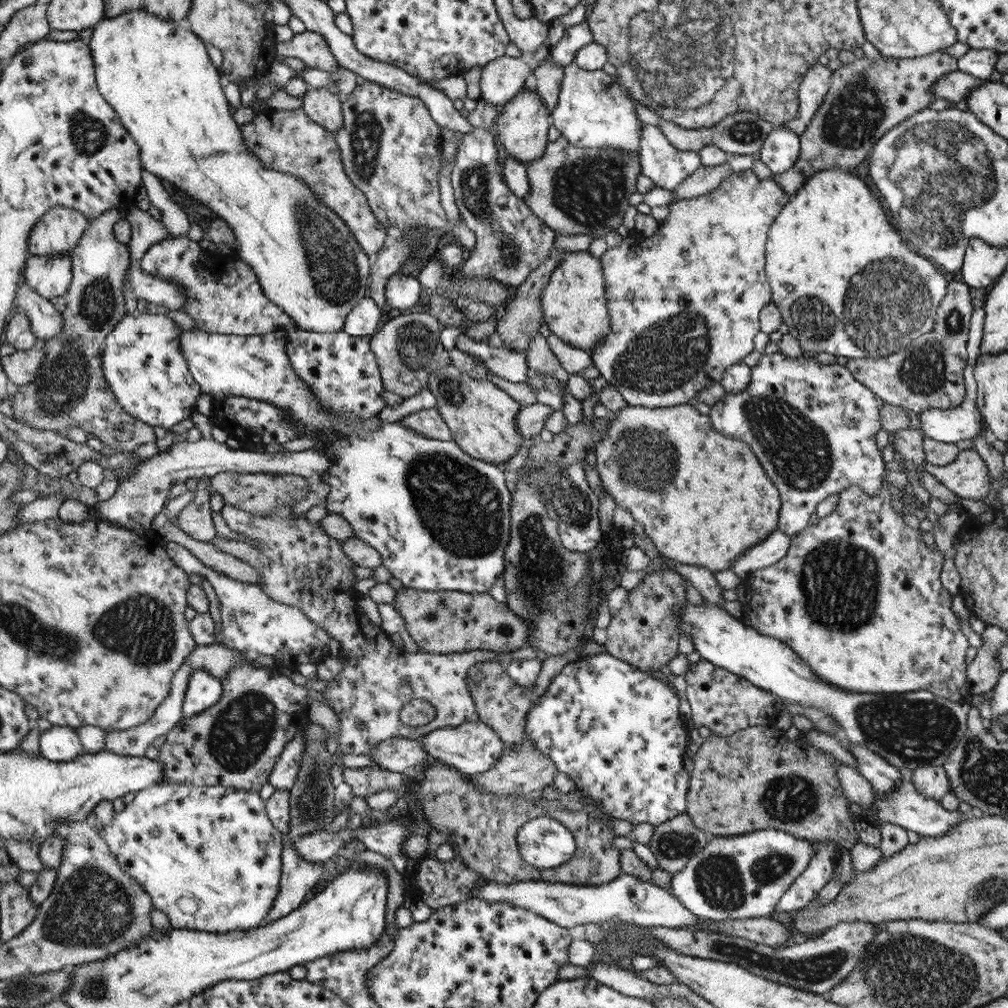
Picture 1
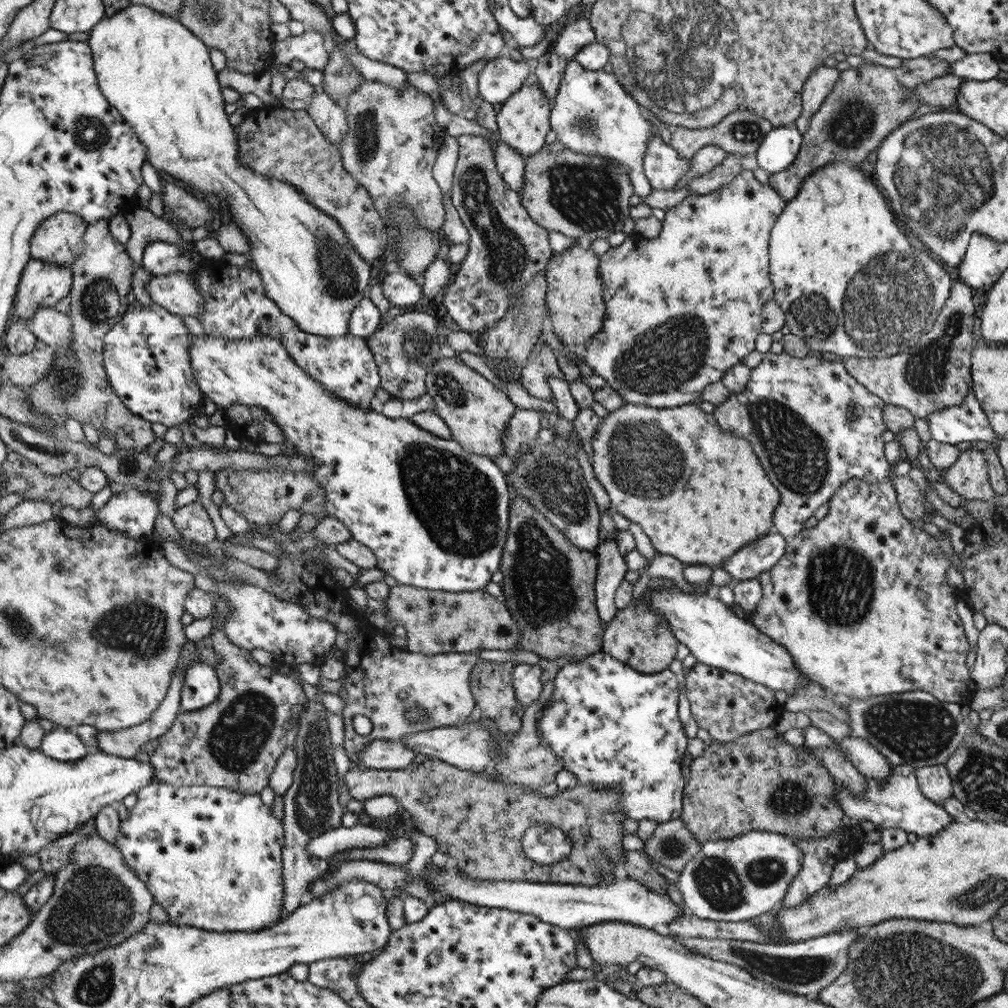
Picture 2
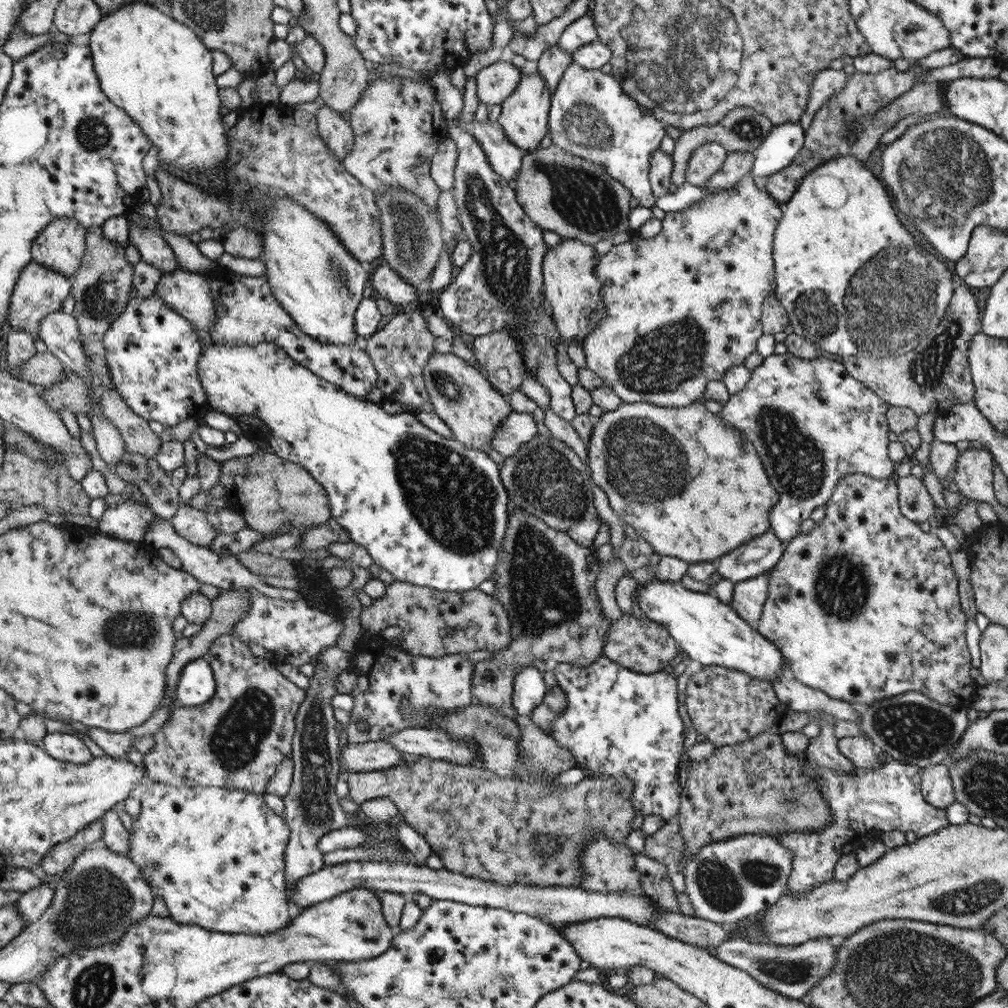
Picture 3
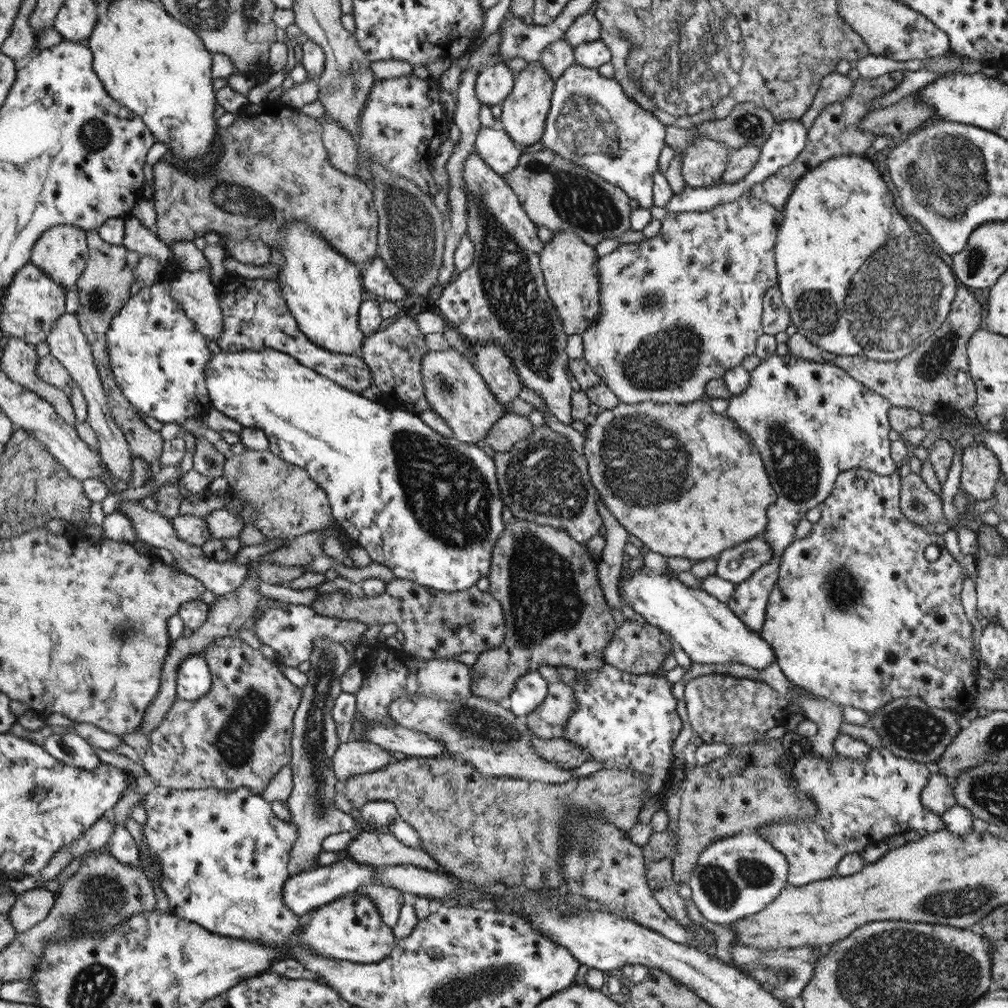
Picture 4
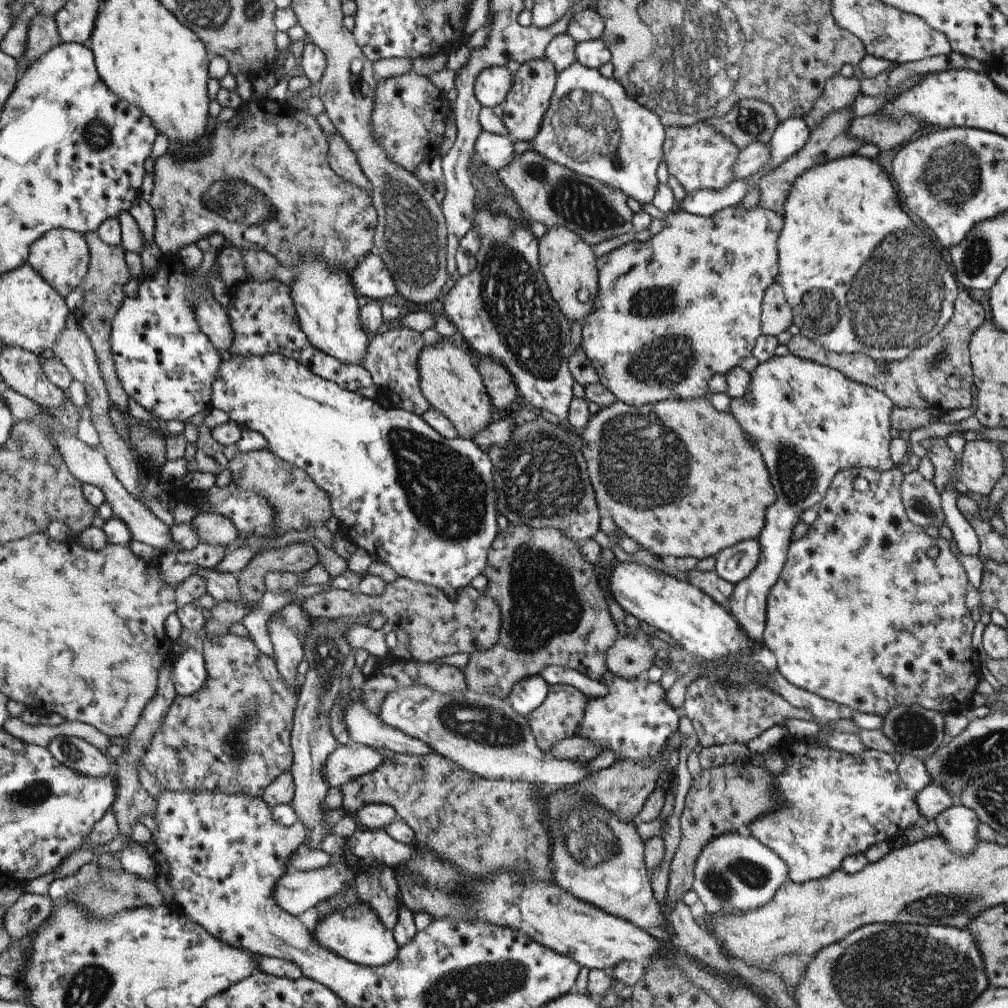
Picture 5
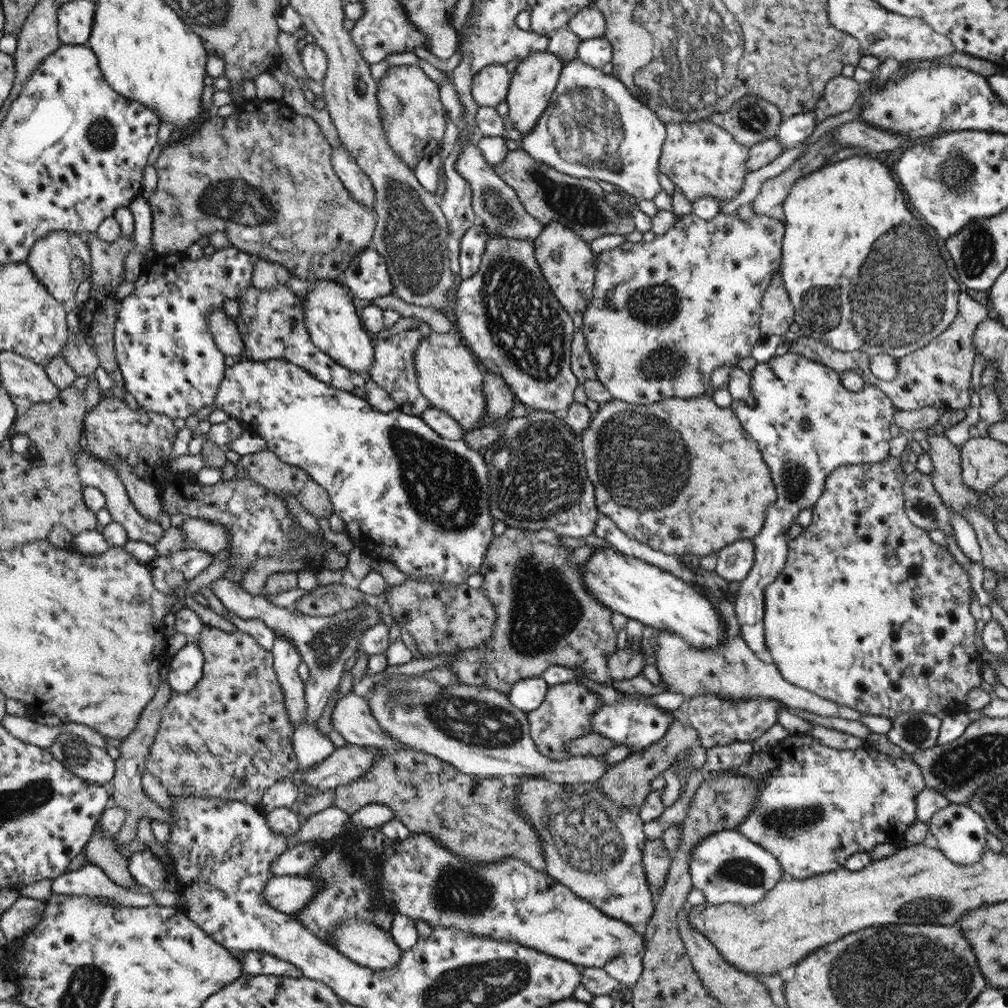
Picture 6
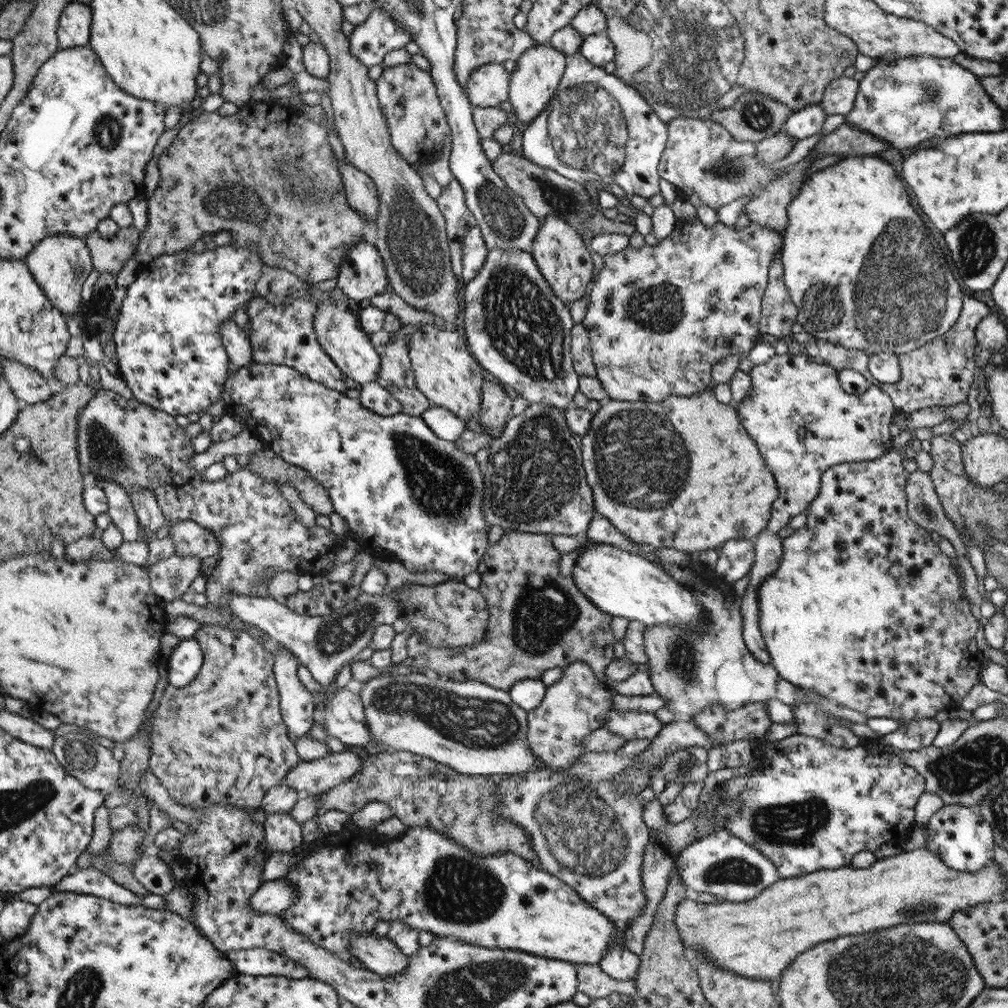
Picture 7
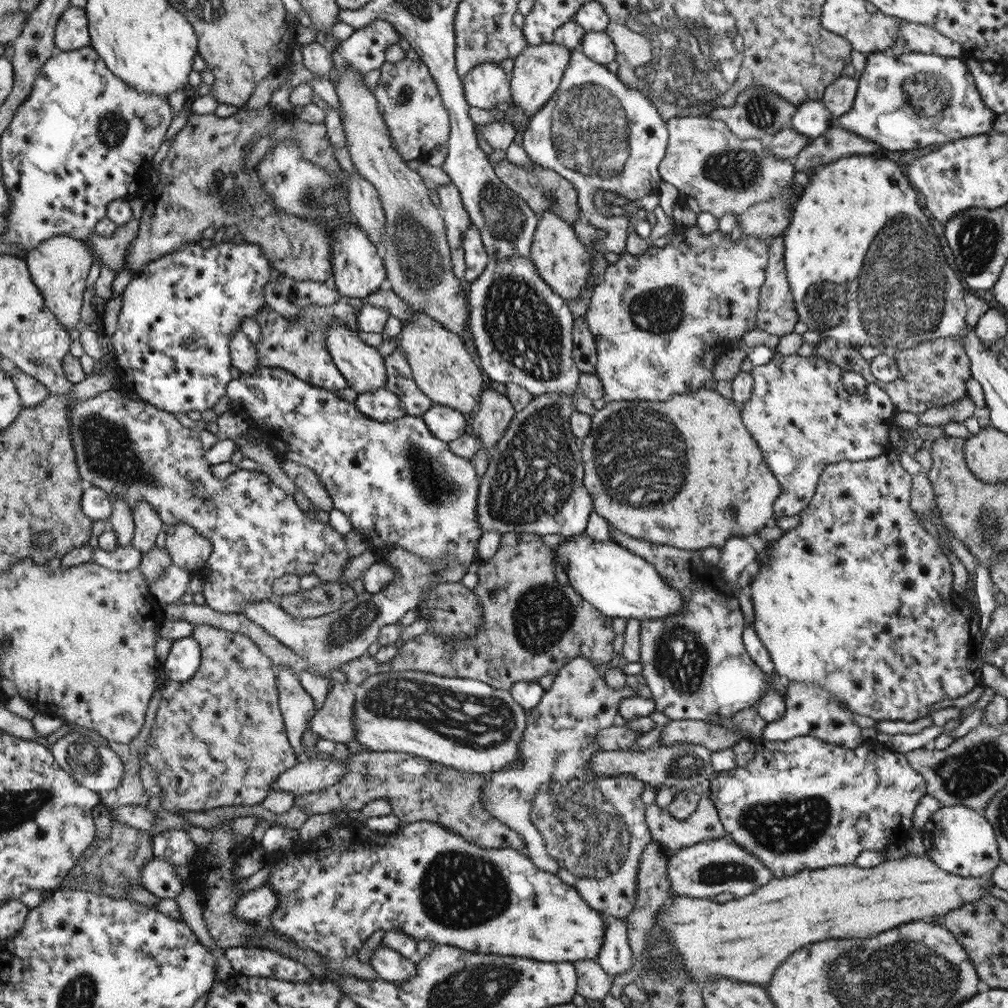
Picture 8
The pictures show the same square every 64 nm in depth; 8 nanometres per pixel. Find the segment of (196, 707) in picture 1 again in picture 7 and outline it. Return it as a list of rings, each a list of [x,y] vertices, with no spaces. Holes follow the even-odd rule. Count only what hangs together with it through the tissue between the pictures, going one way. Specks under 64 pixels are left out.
[[[181,639],[167,661],[169,684],[184,688],[196,678],[203,663],[203,650],[197,640]]]

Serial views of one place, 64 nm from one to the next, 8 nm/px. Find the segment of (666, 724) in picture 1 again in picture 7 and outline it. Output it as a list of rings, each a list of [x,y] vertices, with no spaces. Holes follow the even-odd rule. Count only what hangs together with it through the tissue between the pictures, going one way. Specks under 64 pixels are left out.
[[[612,709],[607,716],[605,726],[615,735],[623,736],[623,739],[636,740],[636,738],[653,739],[658,736],[664,725],[654,715],[641,711],[620,711]]]

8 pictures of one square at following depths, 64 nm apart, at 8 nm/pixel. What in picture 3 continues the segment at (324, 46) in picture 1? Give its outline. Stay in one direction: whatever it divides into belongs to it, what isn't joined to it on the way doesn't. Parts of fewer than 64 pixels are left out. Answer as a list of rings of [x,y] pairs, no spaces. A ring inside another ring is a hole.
[[[306,34],[307,37],[304,41],[296,45],[296,49],[293,50],[290,44],[285,40],[278,40],[275,38],[270,43],[270,66],[271,70],[278,70],[283,64],[286,64],[290,60],[291,56],[296,53],[300,55],[300,58],[304,61],[304,64],[316,74],[320,74],[320,71],[325,65],[325,52],[322,45],[318,42],[318,38]]]

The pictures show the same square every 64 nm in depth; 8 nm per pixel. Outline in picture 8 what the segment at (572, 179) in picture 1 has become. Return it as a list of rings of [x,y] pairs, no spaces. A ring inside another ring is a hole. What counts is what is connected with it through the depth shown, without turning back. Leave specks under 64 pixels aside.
[[[508,159],[498,161],[493,167],[498,178],[517,196],[520,196],[527,205],[537,214],[541,215],[544,211],[553,212],[556,216],[566,222],[573,224],[582,209],[579,206],[579,194],[577,188],[566,180],[561,174],[554,172],[552,169],[536,167],[536,169],[524,169]]]

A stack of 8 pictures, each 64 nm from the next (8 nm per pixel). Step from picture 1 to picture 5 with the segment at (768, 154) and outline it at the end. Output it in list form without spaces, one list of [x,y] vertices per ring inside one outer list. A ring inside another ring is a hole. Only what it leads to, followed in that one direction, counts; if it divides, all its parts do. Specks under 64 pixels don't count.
[[[804,117],[780,120],[768,144],[772,149],[770,160],[763,166],[776,165],[794,156],[810,137]],[[745,179],[735,180],[722,190],[686,192],[687,195],[681,204],[675,205],[675,211],[682,210],[698,216],[712,216],[723,208],[740,203],[746,192],[748,188]]]

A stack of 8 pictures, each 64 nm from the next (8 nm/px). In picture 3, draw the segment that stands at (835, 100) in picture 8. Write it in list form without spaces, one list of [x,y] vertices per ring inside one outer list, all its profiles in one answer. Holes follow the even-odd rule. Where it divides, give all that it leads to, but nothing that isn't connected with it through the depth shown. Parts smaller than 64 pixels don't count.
[[[828,68],[826,70],[821,70],[814,77],[806,110],[798,120],[802,130],[806,131],[809,128],[818,109],[822,108],[822,105],[832,96],[838,94],[846,86],[846,81],[847,74],[844,73],[842,69],[835,70]]]

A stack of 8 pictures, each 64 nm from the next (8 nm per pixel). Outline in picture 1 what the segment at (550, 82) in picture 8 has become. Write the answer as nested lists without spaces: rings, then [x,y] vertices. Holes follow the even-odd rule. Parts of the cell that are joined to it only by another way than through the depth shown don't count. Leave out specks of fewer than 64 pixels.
[[[521,89],[503,105],[502,112],[497,116],[497,137],[508,155],[528,164],[539,159],[545,151],[550,125],[549,110],[544,106],[540,95],[531,89]]]

